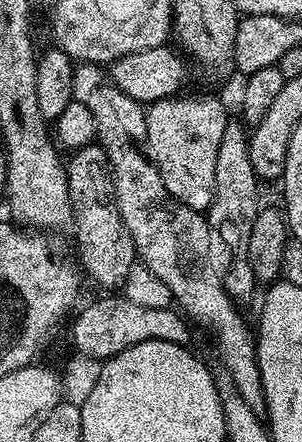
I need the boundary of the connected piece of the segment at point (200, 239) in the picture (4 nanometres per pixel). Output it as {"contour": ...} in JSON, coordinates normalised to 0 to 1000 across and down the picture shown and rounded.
{"contour":[[[258,143],[248,149],[242,231],[275,233],[318,274],[318,321],[344,337],[364,367],[364,391],[377,398],[377,457],[391,462],[397,491],[444,548],[447,579],[480,604],[503,609],[503,618],[517,618],[517,627],[530,627],[543,645],[556,645],[576,686],[646,733],[656,729],[709,756],[709,776],[722,783],[725,808],[735,810],[732,828],[768,853],[795,898],[841,932],[877,932],[881,900],[861,862],[848,758],[831,733],[825,740],[811,717],[788,706],[791,688],[748,661],[748,620],[768,593],[762,566],[672,480],[639,477],[623,464],[583,455],[583,446],[570,446],[556,428],[543,428],[530,391],[487,357],[483,242],[381,195],[364,183],[361,167],[321,143]]]}

